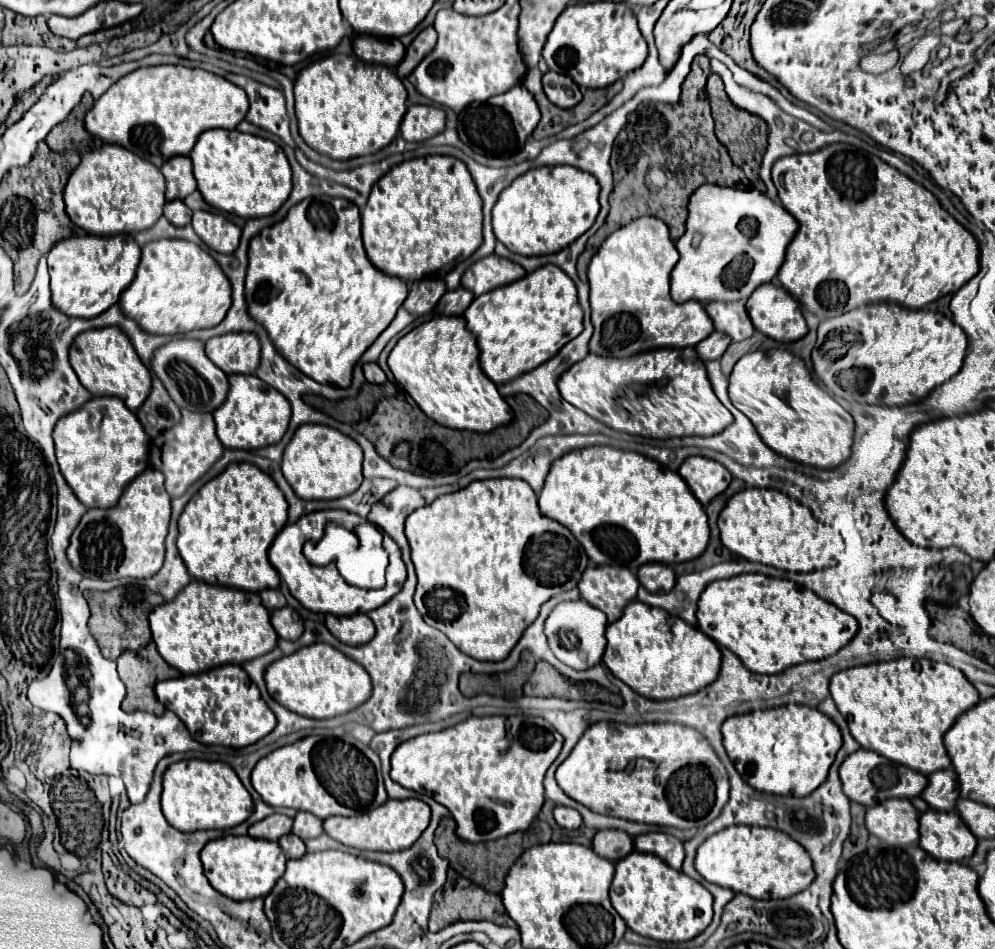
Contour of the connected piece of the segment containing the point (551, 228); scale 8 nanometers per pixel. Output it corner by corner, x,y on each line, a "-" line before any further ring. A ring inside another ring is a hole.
571,165
537,167
517,177
493,207
495,237
519,255
551,255
581,237
599,213
599,187
587,171

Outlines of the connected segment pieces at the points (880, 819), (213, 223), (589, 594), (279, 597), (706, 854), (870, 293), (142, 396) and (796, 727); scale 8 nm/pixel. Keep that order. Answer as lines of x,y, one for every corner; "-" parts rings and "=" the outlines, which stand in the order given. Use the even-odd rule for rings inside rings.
887,799
865,813
869,833
891,847
919,841
919,813
909,799
=
207,211
193,213
193,229
203,239
203,243
217,253
233,253
241,237
241,229
237,225
=
589,563
577,587
581,597
601,609
613,623
621,617
623,607
635,599
639,581
627,567
=
263,589
263,591
259,591
259,597
261,597
261,601
265,603
265,607
269,611
279,609
279,607
285,605
285,597
283,597
283,593
279,589
=
731,825
707,837
695,855
695,869
709,881
753,899
785,899
801,893
813,881
813,863
807,851
787,833
751,825
=
831,143
829,147
823,147
821,151
813,151
813,153
801,153
801,155
789,155
785,159
779,159
773,165
773,183
779,191
779,201
781,205
797,219
799,229
793,237
793,241
787,247
787,255
785,255
785,263
779,269
779,283
801,303
805,305
811,313
815,313
821,319
829,319
829,317
837,317
843,315
859,305
867,305
867,303
877,303
877,301
893,301
899,303
903,307
909,309
921,309
923,305
945,297
949,293
955,293
959,287
963,287
969,279
973,279
973,275
977,275
979,271
979,247
977,247
977,239
973,237
973,233
969,233
961,223
957,223
937,201
937,197
927,191
923,185
919,185
917,181
909,179
907,175
899,173
895,167
887,165
883,159
879,159
877,155
871,155
867,151
859,151
853,145
847,143
-
829,283
843,283
845,285
845,299
827,299
825,293
825,285
=
119,327
89,329
77,335
69,349
69,363
91,395
119,397
131,411
137,411
151,391
151,371
141,363
129,337
=
795,703
729,717
721,731
727,755
745,783
775,795
809,795
825,781
841,747
839,727
825,713

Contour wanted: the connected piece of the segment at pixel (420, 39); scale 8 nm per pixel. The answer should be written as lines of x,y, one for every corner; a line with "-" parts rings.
433,27
423,29
423,31
413,39
413,43
407,47
403,61
397,65
397,75
399,75
401,79
405,79
405,77
413,71
413,67
417,67
417,63
435,47
435,43
437,43
437,33
435,33
435,29
433,29

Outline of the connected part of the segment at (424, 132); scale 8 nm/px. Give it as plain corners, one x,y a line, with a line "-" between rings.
411,105
401,123
401,135
405,141
425,141
445,127
445,113
431,105

